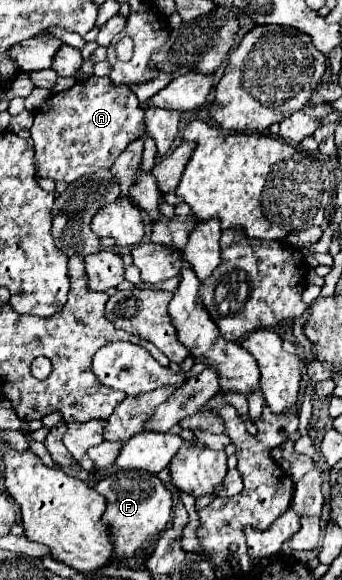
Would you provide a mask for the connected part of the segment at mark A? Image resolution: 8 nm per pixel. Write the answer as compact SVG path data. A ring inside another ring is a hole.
M88 77L66 91L48 97L42 107L34 112L34 125L30 127L34 139L34 161L38 177L48 177L54 181L72 183L82 175L90 175L98 169L112 167L116 157L138 137L144 135L146 123L142 119L146 111L140 107L138 97L126 85L114 85L108 77Z

